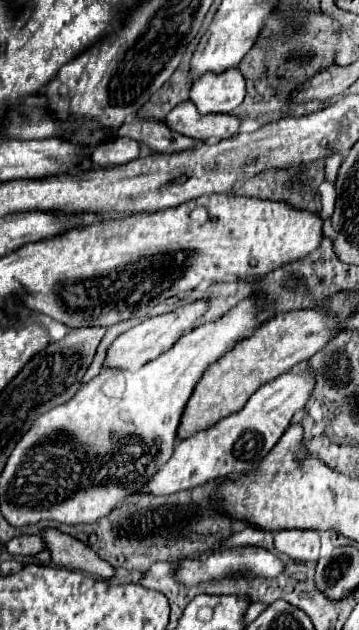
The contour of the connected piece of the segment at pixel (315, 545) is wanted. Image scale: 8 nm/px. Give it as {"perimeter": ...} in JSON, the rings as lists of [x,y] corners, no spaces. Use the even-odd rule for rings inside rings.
{"perimeter":[[[283,529],[275,533],[275,549],[293,561],[319,559],[319,531],[313,529]]]}

